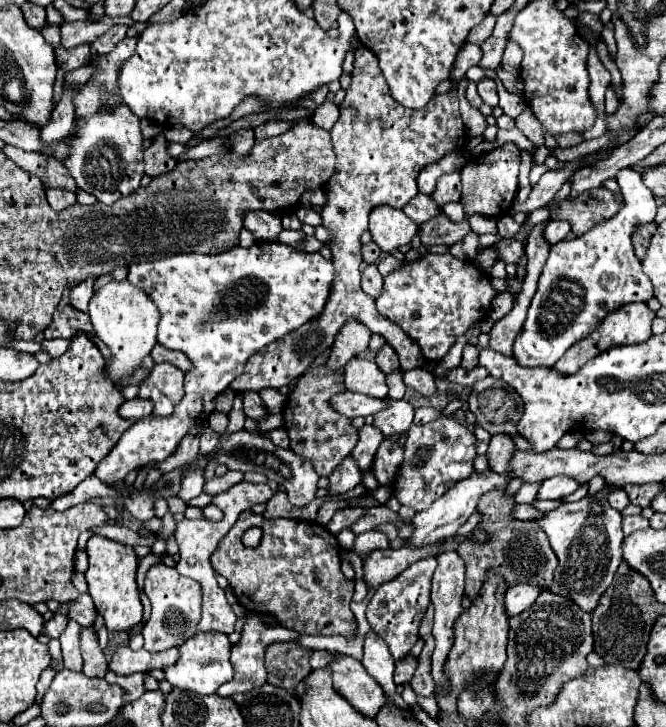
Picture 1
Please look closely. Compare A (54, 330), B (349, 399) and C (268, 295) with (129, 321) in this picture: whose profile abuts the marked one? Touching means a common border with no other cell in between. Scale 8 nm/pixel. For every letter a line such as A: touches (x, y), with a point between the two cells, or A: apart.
A: touches (90, 321)
B: apart
C: touches (151, 301)

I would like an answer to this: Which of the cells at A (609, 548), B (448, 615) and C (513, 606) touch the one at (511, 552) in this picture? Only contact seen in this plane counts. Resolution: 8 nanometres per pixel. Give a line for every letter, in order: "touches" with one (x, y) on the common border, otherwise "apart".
A: touches (551, 549)
B: touches (465, 569)
C: touches (528, 584)

